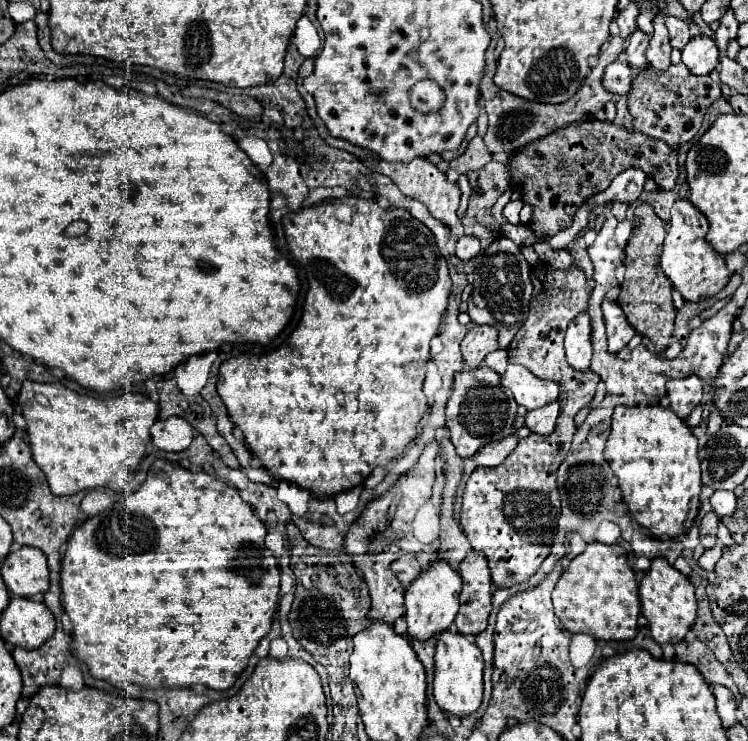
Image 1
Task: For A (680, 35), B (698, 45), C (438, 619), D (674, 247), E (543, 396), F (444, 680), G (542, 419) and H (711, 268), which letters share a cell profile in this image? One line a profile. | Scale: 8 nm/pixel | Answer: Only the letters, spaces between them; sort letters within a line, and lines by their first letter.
A
B
C
D H
E
F
G

